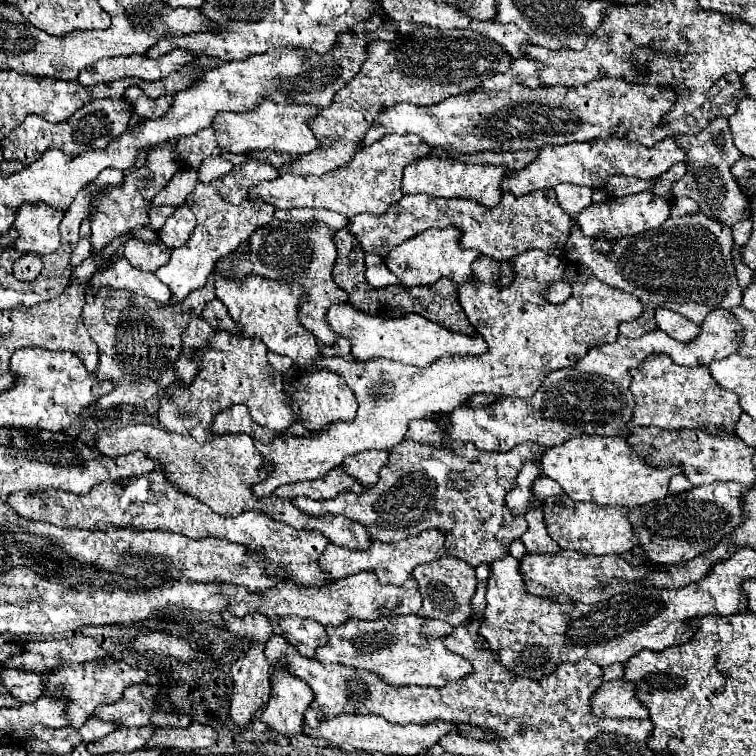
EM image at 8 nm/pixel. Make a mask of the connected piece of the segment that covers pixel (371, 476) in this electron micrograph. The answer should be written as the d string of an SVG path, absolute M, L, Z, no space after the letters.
M365 450L359 454L353 454L343 460L343 468L347 474L355 476L363 486L377 484L379 470L387 466L389 452L383 450Z

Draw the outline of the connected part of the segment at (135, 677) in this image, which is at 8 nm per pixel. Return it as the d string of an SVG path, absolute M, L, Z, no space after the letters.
M105 658L95 660L87 664L67 664L63 668L57 668L55 672L47 672L45 680L45 694L47 696L61 696L69 700L69 724L75 728L81 728L89 716L93 716L95 708L101 704L117 702L123 694L123 690L131 684L141 684L147 680L147 672L141 668L133 668L125 664L123 660Z

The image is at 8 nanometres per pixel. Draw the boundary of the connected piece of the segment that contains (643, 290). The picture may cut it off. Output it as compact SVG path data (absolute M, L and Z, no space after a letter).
M695 212L695 214L687 214L687 216L671 216L669 220L665 220L659 228L655 230L647 230L629 238L619 238L613 242L613 250L611 254L599 254L595 248L595 238L587 238L581 234L577 222L573 224L569 242L565 246L567 258L571 262L579 262L585 264L587 268L593 270L593 274L597 274L597 278L613 288L619 288L623 292L633 294L635 298L639 298L639 302L643 304L645 312L641 318L633 320L633 322L623 322L619 326L619 334L627 336L627 338L639 338L643 334L647 334L649 330L655 328L655 310L657 308L667 308L671 312L679 312L681 316L685 316L687 320L701 324L705 320L705 316L717 308L735 308L741 304L743 292L737 284L735 278L735 270L733 270L733 262L727 260L731 258L731 248L733 248L733 236L731 236L731 228L725 226L723 222L711 220L707 218L703 212Z

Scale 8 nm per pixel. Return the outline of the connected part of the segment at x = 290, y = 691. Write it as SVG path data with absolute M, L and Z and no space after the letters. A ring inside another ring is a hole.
M287 658L279 662L271 678L271 696L261 720L271 728L271 734L291 738L303 734L305 710L313 702L311 688L291 672L287 672Z

